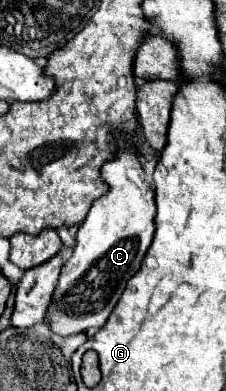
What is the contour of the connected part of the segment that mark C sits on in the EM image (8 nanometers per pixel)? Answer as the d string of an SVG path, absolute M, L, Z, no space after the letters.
M112 129L110 137L114 141L114 157L100 169L108 193L92 203L86 219L78 227L74 253L62 267L52 305L48 307L48 325L58 335L102 327L116 307L128 279L140 269L154 239L156 203L152 187L146 183L140 155L134 145L130 145L128 133Z

